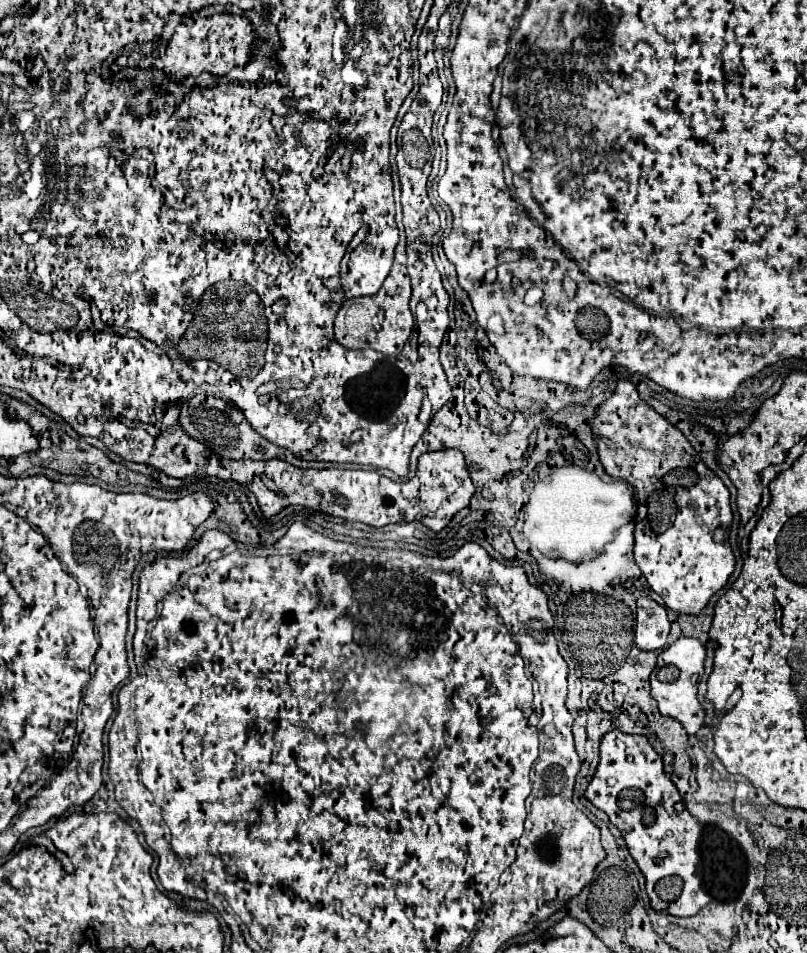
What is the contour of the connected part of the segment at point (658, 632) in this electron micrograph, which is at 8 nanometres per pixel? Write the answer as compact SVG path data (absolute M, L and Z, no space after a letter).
M651 597L637 599L637 625L635 625L635 645L641 651L657 651L665 647L669 635L669 619L663 605Z

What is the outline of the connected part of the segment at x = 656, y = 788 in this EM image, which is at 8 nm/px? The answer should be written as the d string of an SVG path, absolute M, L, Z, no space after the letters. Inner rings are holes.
M609 731L601 741L601 761L584 796L604 811L621 831L629 853L645 875L645 889L653 909L665 909L677 917L691 917L711 901L711 895L703 889L703 883L697 877L695 865L701 855L705 855L701 857L701 863L725 861L725 831L717 825L703 823L701 833L699 821L685 807L685 801L671 781L671 775L663 769L661 755L651 747L645 735ZM669 875L679 875L683 879L683 893L677 901L673 901L673 905L661 901L655 893L655 883Z

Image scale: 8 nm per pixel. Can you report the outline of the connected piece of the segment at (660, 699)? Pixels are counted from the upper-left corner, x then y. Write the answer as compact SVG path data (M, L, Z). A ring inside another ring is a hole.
M679 637L671 647L667 647L659 655L657 667L651 673L651 695L657 699L659 711L681 721L689 735L695 735L705 721L705 709L697 699L697 685L691 683L691 677L703 671L703 661L705 645L695 637Z

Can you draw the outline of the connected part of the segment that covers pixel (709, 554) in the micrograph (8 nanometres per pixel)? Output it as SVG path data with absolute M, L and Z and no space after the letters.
M619 381L613 395L599 405L593 439L605 471L633 485L637 501L635 561L649 587L675 613L701 613L735 569L735 555L727 541L733 523L727 487L701 461L683 433L639 399L631 381Z

